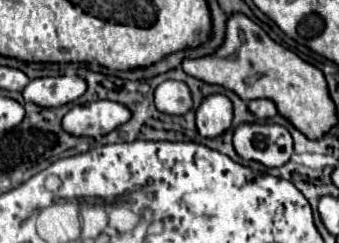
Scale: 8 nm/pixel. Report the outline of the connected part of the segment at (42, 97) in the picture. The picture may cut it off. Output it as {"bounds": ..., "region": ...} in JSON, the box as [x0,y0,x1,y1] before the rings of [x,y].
{"bounds":[23,73,87,107],"region":[[[75,73],[75,75],[33,79],[23,89],[23,97],[41,107],[61,107],[79,99],[85,91],[87,91],[87,81]]]}

